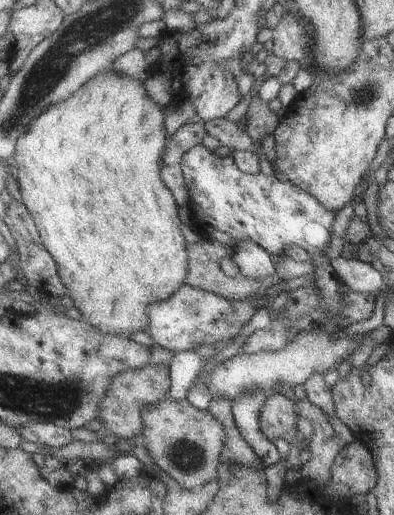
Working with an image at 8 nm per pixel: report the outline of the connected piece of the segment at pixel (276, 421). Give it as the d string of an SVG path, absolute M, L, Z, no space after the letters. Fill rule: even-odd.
M270 393L259 412L259 427L269 441L281 438L297 446L296 419L294 402L284 395Z

